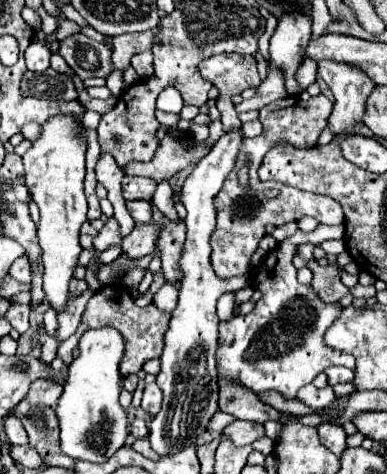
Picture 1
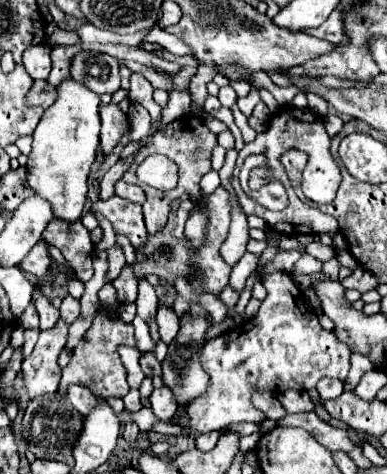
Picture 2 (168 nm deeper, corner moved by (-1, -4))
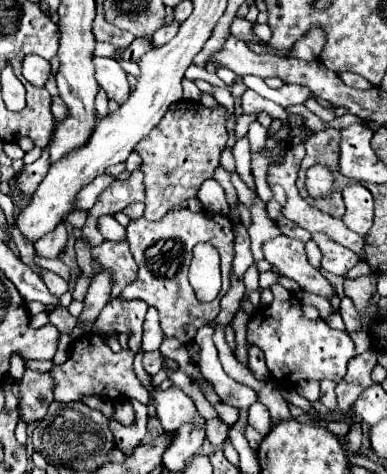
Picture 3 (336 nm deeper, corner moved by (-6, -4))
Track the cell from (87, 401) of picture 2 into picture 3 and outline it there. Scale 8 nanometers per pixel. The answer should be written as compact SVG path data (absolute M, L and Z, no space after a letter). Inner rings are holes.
M131 399L131 405L133 405L135 411L135 421L125 427L117 421L113 421L113 435L115 435L115 441L117 441L117 449L123 453L123 455L129 455L145 437L147 433L147 407L137 399Z

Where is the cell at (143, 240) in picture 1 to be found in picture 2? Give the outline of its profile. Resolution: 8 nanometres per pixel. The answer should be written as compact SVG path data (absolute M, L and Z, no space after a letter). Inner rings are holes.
M130 263L124 265L124 269L120 271L120 275L112 281L112 285L118 291L118 299L122 303L132 303L136 301L136 293L138 293L138 279L134 275L134 269Z

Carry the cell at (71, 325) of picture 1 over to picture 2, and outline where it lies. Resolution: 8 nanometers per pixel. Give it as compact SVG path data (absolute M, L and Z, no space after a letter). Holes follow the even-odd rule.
M58 319L56 327L40 331L40 339L32 355L22 361L24 385L30 399L58 391L62 371L58 365L58 355L68 341L68 327L68 323L62 323L62 319Z

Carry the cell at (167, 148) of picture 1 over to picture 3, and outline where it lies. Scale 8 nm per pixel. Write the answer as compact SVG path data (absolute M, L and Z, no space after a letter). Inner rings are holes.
M179 101L173 103L155 129L135 145L135 151L143 159L141 171L145 173L145 219L157 221L169 209L197 197L199 181L211 179L219 167L219 157L227 143L225 123L227 109L223 105L209 109L195 101Z

